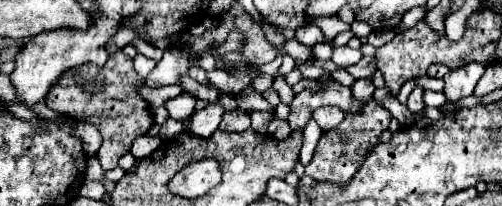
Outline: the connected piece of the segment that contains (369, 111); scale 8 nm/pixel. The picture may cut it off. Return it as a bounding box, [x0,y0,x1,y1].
[306,102,392,186]

